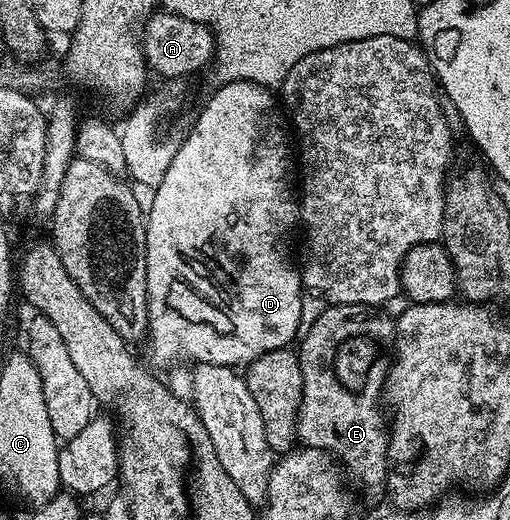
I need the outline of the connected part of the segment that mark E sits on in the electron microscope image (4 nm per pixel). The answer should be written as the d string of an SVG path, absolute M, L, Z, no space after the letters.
M337 303L335 305L325 306L325 311L313 321L303 332L299 340L298 354L300 356L300 368L302 369L302 401L300 402L300 412L296 418L296 438L304 447L313 447L319 451L327 453L348 475L365 491L368 495L384 495L386 484L390 474L390 460L388 458L388 431L386 430L386 415L380 412L380 403L382 407L382 392L385 390L388 382L388 369L390 366L389 356L384 356L384 346L393 342L396 334L396 325L391 318L387 319L384 315L379 315L379 310L362 303Z

